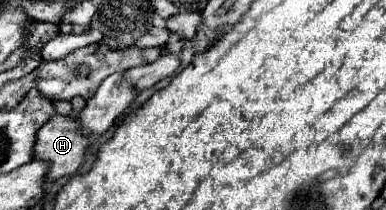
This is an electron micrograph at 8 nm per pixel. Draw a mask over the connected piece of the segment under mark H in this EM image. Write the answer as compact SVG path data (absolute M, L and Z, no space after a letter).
M54 115L50 123L44 123L38 129L34 159L48 161L46 181L56 181L64 175L74 175L84 163L88 143L80 133L76 119Z

